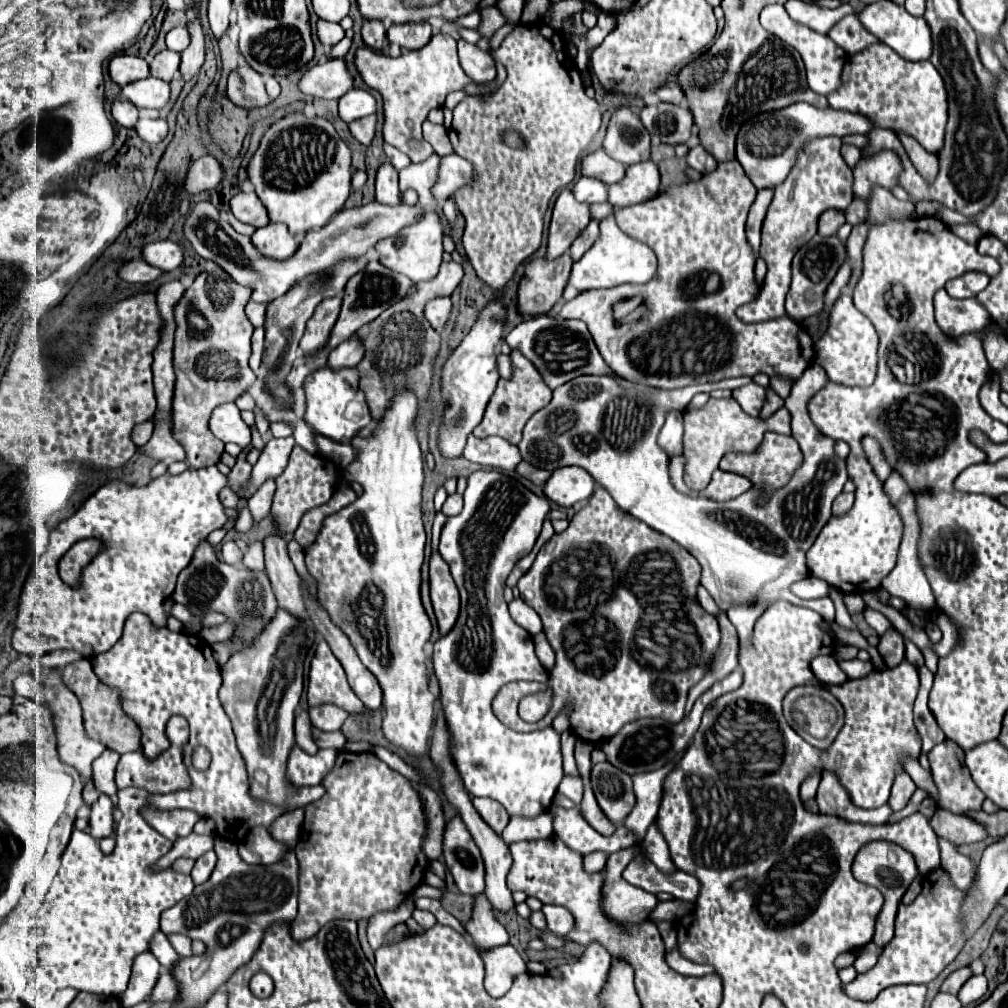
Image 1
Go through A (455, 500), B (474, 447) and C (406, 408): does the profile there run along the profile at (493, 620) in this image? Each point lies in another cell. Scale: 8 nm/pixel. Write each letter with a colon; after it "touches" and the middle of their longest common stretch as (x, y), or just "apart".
A: touches (461, 509)
B: touches (496, 469)
C: touches (431, 666)

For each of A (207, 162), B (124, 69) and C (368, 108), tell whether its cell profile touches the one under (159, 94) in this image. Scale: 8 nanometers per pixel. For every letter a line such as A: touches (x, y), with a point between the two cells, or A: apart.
A: apart
B: touches (135, 80)
C: apart

